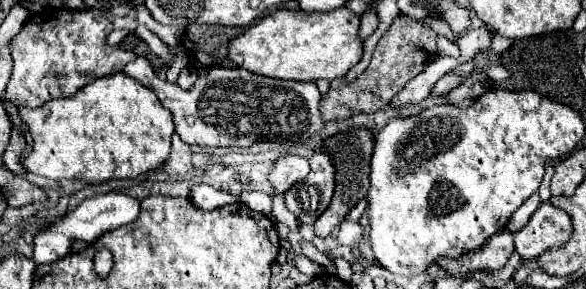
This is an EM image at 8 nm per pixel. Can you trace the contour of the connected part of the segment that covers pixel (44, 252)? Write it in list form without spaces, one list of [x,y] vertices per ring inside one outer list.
[[[106,193],[106,195],[96,195],[90,197],[86,201],[82,201],[76,211],[66,213],[64,219],[52,223],[50,227],[46,227],[42,233],[38,233],[34,237],[34,263],[36,265],[46,265],[46,263],[54,263],[60,261],[64,255],[70,253],[70,245],[80,239],[84,243],[92,243],[96,241],[102,233],[110,231],[110,229],[118,229],[122,225],[128,225],[130,221],[136,221],[140,213],[140,201],[136,197],[124,195],[124,193]]]

